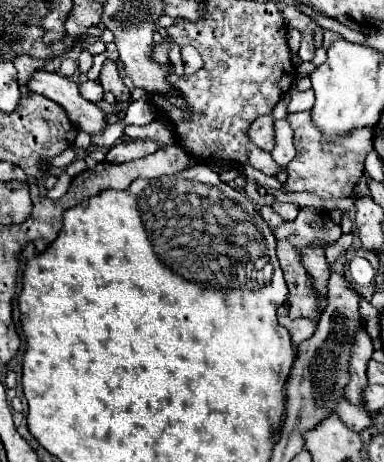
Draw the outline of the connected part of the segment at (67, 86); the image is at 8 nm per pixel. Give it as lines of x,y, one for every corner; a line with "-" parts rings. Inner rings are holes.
37,70
29,80
29,88
63,106
69,114
69,120
89,136
101,134
109,124
107,114
97,104
85,100
79,94
77,84
63,74

